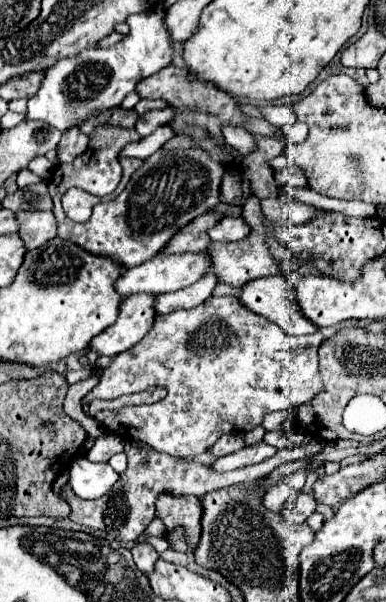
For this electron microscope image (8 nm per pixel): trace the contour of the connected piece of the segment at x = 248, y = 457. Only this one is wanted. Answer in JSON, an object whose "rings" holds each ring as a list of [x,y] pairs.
{"rings":[[[255,443],[255,445],[247,445],[235,453],[229,453],[225,457],[219,457],[215,463],[213,463],[213,469],[215,471],[231,471],[231,469],[239,469],[239,467],[245,467],[245,465],[251,465],[251,463],[259,463],[259,461],[265,461],[273,455],[273,445],[267,445],[267,443]]]}

